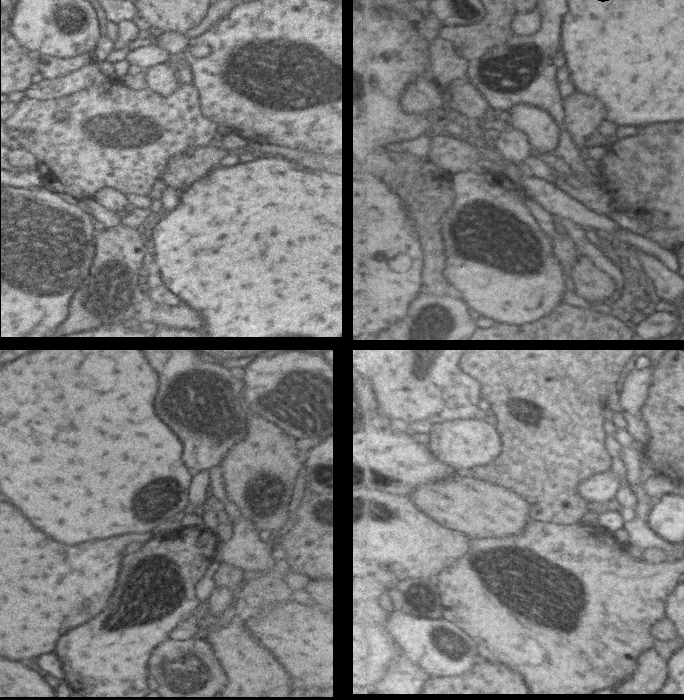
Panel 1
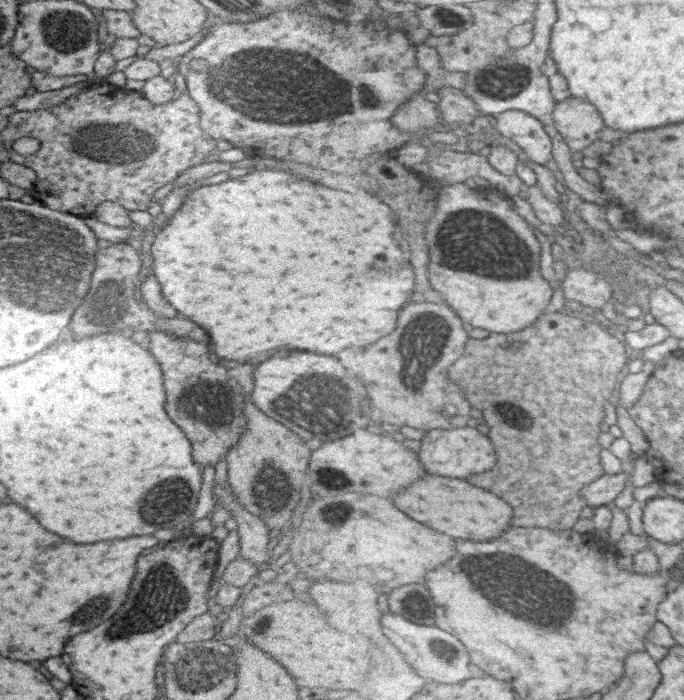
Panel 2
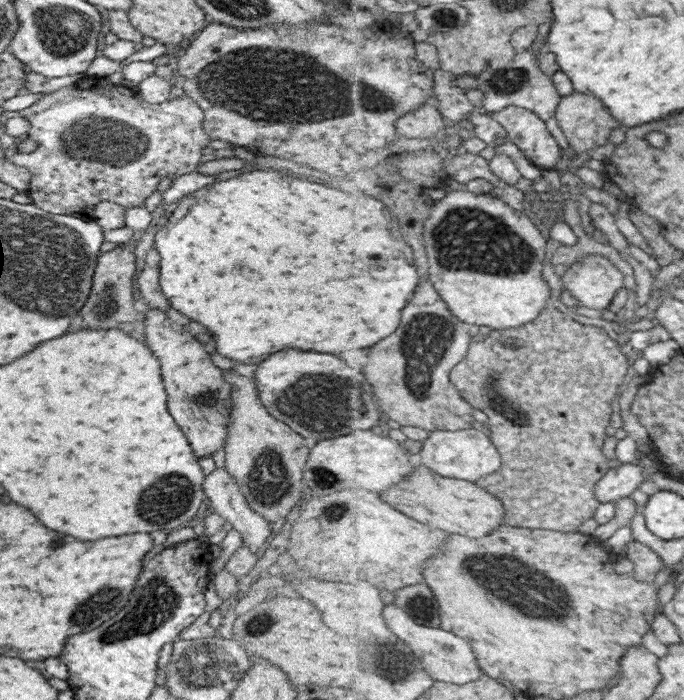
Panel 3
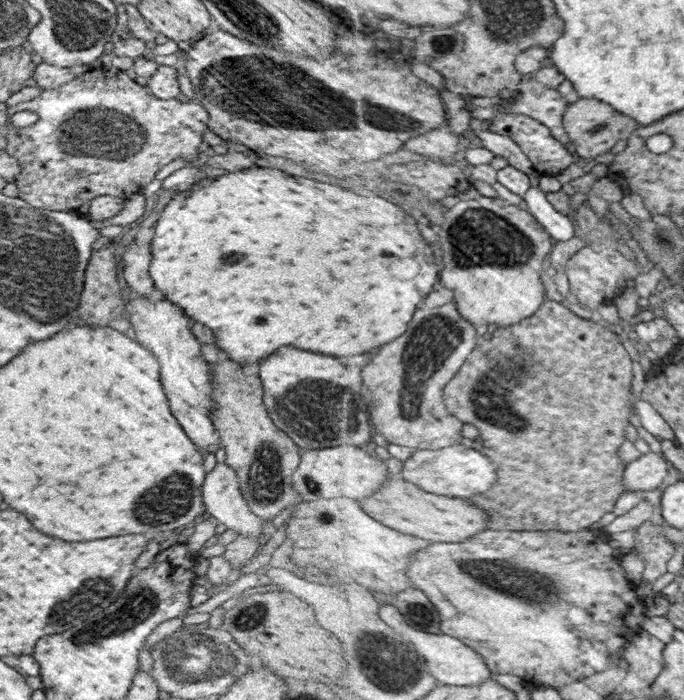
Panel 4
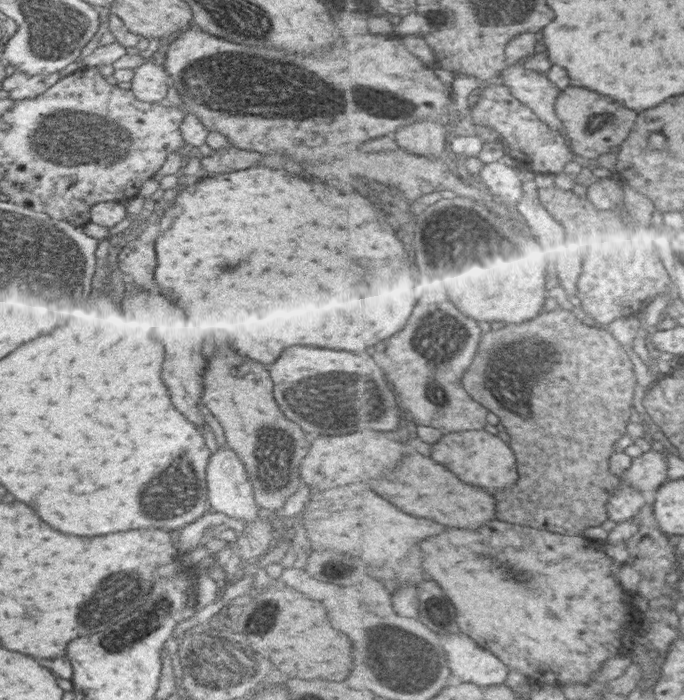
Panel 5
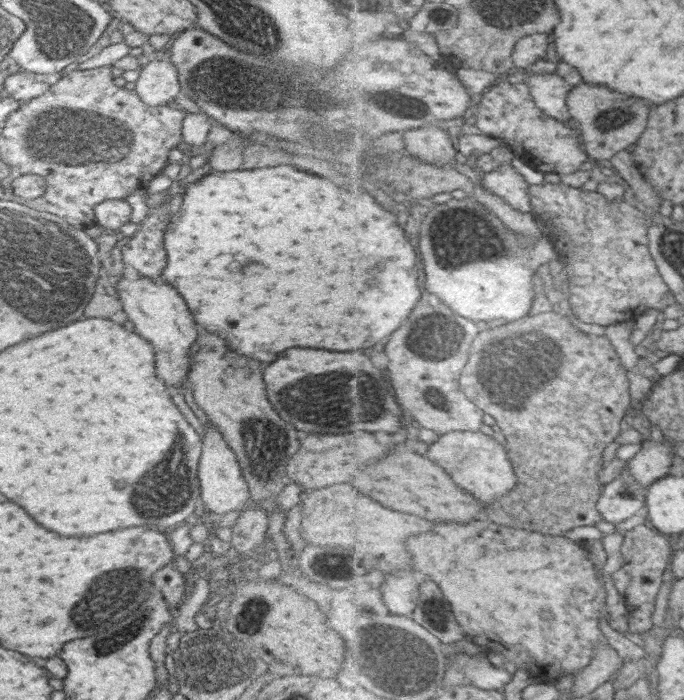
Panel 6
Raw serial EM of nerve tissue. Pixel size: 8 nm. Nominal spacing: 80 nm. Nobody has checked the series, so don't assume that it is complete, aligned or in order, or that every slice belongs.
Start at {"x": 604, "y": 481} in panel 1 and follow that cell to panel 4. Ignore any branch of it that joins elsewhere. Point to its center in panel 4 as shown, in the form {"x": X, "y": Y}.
{"x": 645, "y": 475}

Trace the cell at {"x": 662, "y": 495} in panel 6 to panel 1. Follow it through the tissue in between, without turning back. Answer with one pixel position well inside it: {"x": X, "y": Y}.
{"x": 679, "y": 520}

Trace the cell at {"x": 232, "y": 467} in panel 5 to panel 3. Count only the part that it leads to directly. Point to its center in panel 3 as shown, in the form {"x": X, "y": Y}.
{"x": 220, "y": 490}

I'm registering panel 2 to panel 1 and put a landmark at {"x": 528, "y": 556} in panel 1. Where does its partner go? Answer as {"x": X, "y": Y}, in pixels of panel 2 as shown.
{"x": 518, "y": 562}

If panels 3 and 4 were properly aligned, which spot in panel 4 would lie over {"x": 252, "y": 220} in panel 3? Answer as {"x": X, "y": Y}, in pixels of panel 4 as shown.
{"x": 251, "y": 214}

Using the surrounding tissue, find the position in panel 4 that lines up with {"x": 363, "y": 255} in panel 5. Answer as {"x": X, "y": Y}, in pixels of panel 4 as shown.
{"x": 388, "y": 252}

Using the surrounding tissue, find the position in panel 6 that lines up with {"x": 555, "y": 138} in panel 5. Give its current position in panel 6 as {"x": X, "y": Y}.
{"x": 562, "y": 137}

